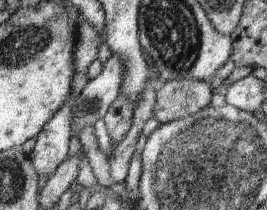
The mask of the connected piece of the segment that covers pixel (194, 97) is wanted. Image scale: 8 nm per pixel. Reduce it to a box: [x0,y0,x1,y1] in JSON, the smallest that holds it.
[153,79,213,124]

